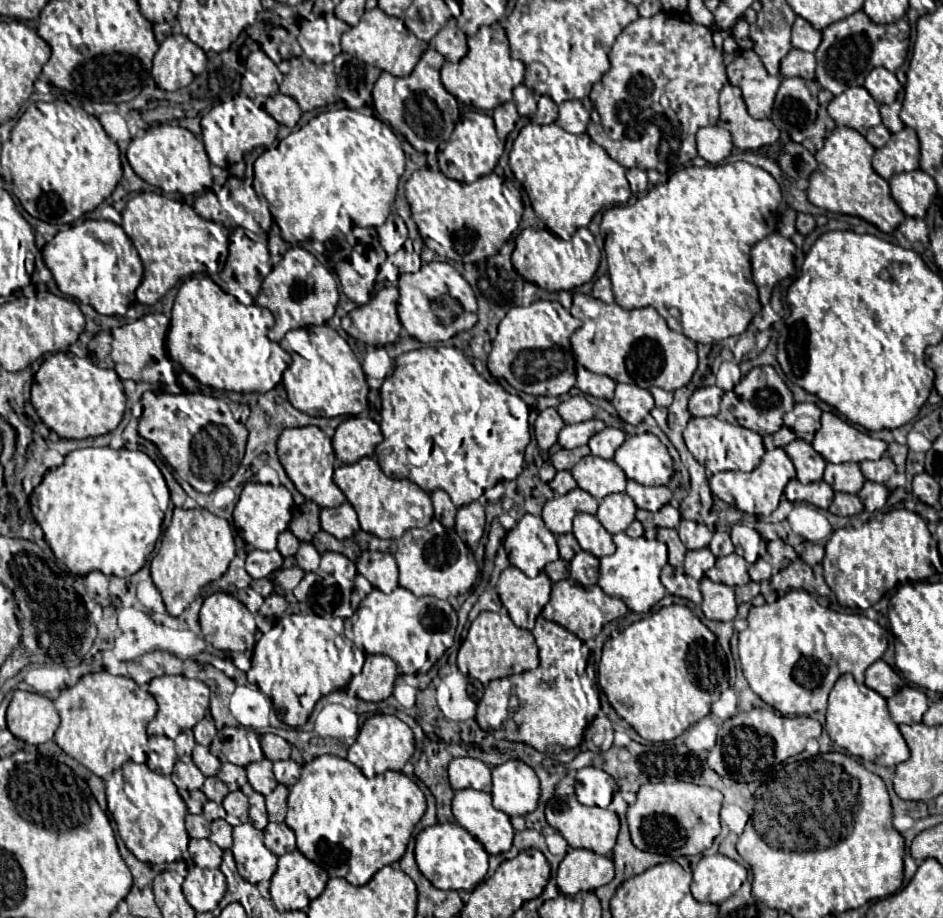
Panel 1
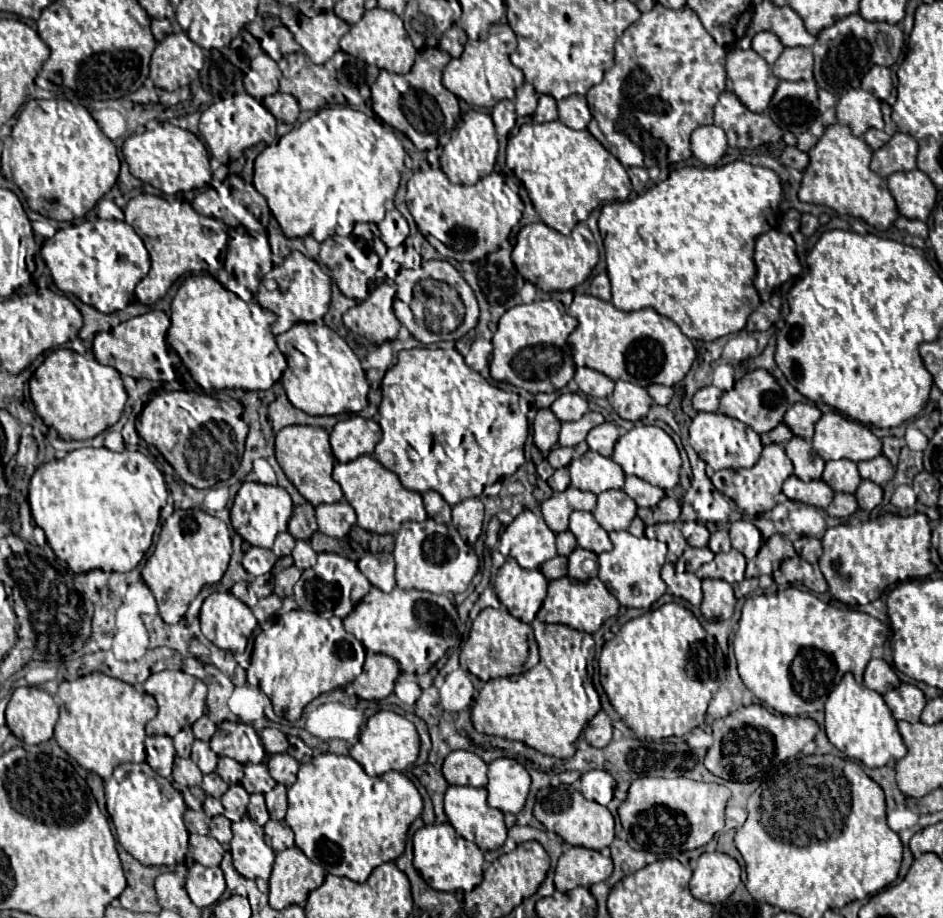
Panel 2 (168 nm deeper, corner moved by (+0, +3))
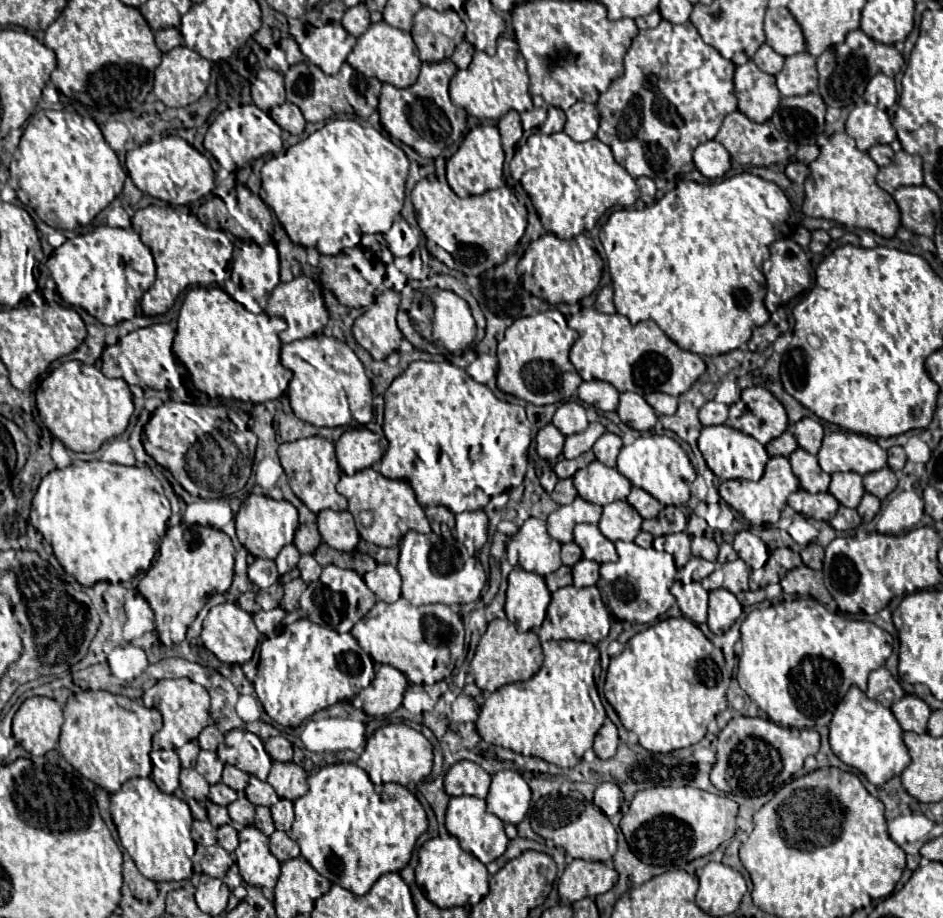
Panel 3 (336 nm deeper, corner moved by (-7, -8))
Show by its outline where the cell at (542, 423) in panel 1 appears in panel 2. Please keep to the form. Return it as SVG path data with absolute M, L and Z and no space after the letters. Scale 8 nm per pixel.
M551 409L537 411L537 417L533 421L533 439L543 455L547 455L551 447L557 443L559 429L561 429L561 421L555 417Z

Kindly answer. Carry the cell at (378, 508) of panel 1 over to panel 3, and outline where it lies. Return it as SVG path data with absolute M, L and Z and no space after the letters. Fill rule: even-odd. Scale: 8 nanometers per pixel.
M366 468L366 470L356 472L354 476L342 474L340 482L336 484L336 490L348 500L348 512L356 518L356 528L362 540L366 542L372 542L376 546L398 546L402 536L408 530L430 534L430 522L422 506L416 502L412 486L404 480L390 480L390 478L384 478L380 472ZM362 510L370 510L374 514L374 524L368 528L364 528L358 520L358 514Z

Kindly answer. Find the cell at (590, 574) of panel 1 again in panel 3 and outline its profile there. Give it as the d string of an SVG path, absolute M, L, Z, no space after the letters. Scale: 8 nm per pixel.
M582 558L580 562L576 562L572 566L572 576L574 576L574 586L582 588L582 586L594 586L600 578L598 574L598 562L592 562L592 560L586 560Z

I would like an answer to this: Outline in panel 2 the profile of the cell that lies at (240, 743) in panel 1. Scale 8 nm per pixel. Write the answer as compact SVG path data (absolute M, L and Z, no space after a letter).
M223 721L211 737L211 749L219 757L231 757L239 763L261 763L267 753L251 725Z

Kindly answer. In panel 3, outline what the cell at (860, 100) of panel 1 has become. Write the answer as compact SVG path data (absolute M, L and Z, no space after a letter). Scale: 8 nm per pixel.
M872 104L856 106L846 120L846 134L856 140L858 150L868 150L876 144L890 144L896 140L896 130L884 110Z

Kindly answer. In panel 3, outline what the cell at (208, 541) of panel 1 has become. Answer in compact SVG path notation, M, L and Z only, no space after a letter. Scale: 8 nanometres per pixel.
M182 522L170 528L160 544L158 560L150 566L138 584L138 592L154 612L158 640L174 646L186 638L188 624L194 622L210 594L224 594L234 576L234 546L232 540L216 528Z

